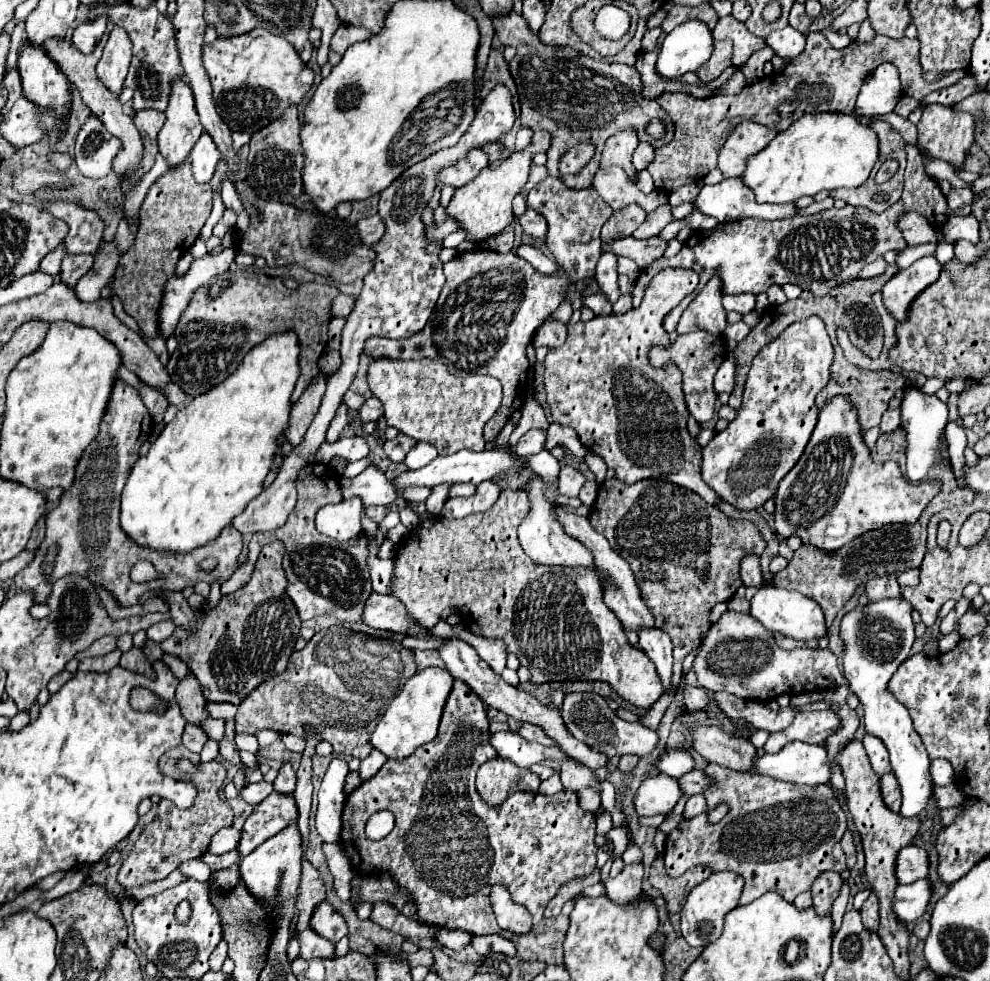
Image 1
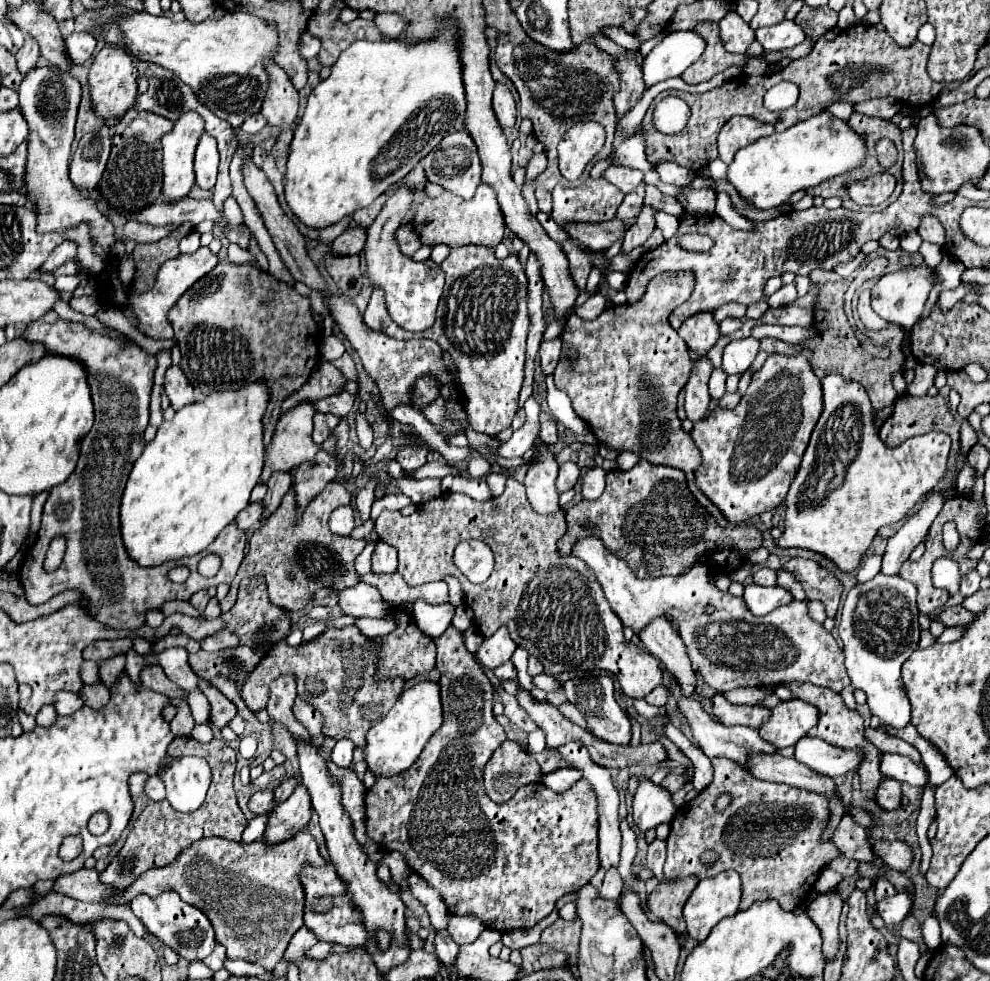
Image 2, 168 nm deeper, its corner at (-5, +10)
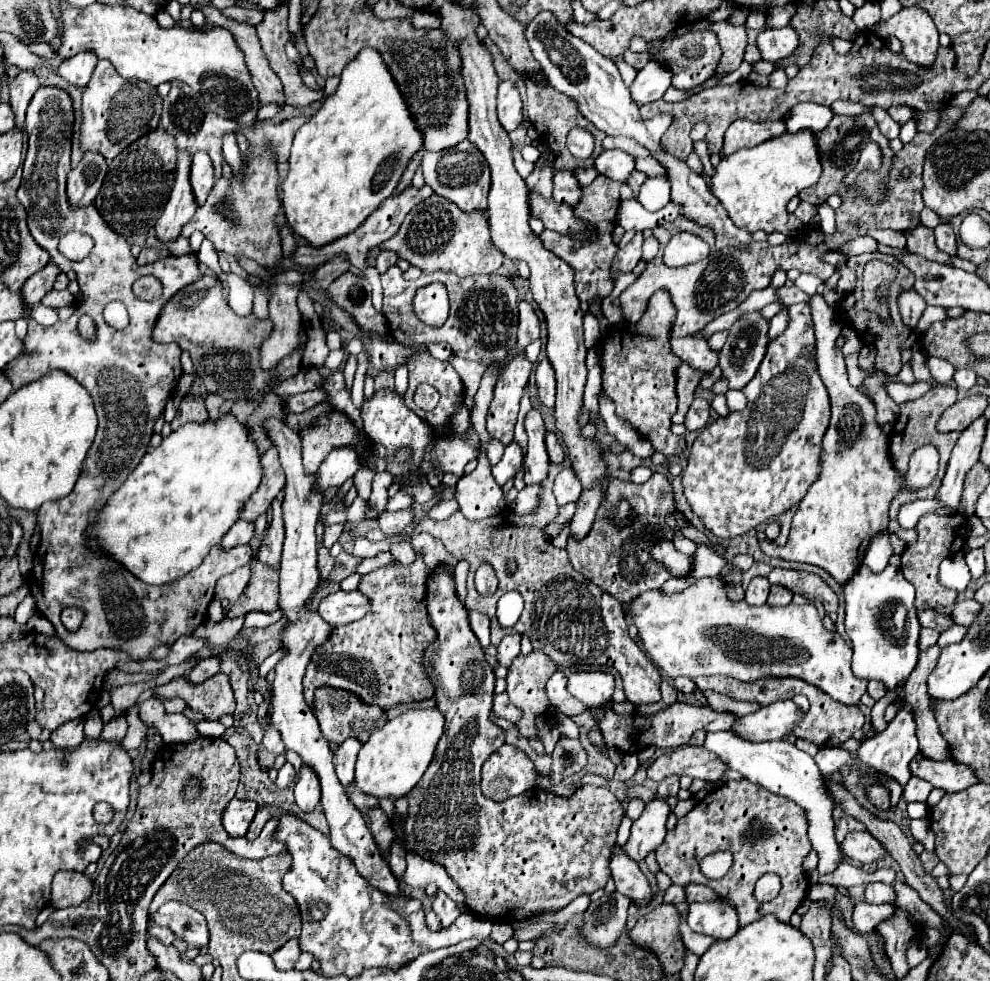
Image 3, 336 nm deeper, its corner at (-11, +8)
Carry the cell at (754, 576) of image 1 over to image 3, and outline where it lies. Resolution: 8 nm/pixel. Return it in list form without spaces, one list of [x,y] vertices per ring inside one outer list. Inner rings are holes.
[[[771,585],[771,601],[767,601],[769,605],[787,605],[791,603],[791,597],[793,593],[783,587],[783,585]]]

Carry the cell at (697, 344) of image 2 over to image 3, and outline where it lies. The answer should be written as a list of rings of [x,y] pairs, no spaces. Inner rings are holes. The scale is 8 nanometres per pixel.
[[[699,333],[687,335],[683,339],[671,339],[671,349],[677,357],[681,357],[681,361],[701,371],[713,371],[719,361],[719,353],[713,351],[707,339]]]

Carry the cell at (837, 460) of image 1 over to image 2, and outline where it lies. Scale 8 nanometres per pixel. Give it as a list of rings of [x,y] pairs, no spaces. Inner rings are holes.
[[[829,373],[825,375],[825,379],[821,379],[821,387],[823,387],[825,409],[813,429],[801,467],[787,493],[785,529],[783,529],[783,535],[777,539],[777,547],[781,549],[799,547],[799,549],[821,553],[827,559],[831,559],[843,573],[851,573],[859,567],[859,561],[869,549],[877,531],[883,525],[901,521],[905,513],[919,499],[931,493],[931,489],[943,477],[949,449],[951,449],[951,439],[945,433],[933,431],[933,433],[911,437],[899,447],[889,449],[885,447],[885,443],[879,439],[875,431],[873,407],[861,383],[849,381],[837,373]]]

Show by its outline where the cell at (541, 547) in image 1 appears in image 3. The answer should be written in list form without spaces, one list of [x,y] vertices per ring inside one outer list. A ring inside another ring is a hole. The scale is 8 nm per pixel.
[[[703,577],[679,593],[663,593],[661,589],[645,591],[627,603],[625,615],[635,623],[647,655],[671,679],[701,675],[709,677],[717,673],[739,681],[757,681],[761,677],[797,677],[847,705],[857,705],[861,695],[867,691],[867,681],[859,681],[851,673],[851,647],[837,631],[827,631],[823,627],[823,619],[813,603],[789,603],[785,607],[763,605],[759,609],[751,609],[745,601],[729,601],[725,595],[725,583],[719,581],[719,577]],[[767,649],[785,653],[787,661],[767,661]]]

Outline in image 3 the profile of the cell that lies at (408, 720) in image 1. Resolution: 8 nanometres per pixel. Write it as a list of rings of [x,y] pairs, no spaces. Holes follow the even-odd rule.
[[[437,707],[409,709],[387,721],[383,729],[371,733],[369,741],[359,751],[355,767],[355,781],[361,791],[375,797],[403,797],[409,793],[429,767],[435,747],[443,735],[443,725],[445,715]]]

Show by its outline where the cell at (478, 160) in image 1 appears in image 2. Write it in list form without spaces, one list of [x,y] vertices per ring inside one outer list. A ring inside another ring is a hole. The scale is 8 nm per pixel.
[[[455,131],[453,135],[447,135],[439,147],[429,151],[429,155],[423,159],[423,171],[429,183],[437,183],[461,199],[471,199],[481,183],[481,161],[471,135],[467,135],[467,131]]]

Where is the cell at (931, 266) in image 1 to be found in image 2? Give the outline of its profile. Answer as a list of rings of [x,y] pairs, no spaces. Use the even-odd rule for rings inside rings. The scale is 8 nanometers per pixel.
[[[927,265],[907,267],[907,269],[901,269],[901,271],[895,271],[895,273],[881,275],[881,279],[871,289],[873,311],[879,317],[883,317],[885,321],[899,323],[909,331],[919,321],[919,317],[923,313],[923,307],[925,307],[925,301],[927,301],[927,295],[931,291],[929,275],[933,275],[933,271]]]

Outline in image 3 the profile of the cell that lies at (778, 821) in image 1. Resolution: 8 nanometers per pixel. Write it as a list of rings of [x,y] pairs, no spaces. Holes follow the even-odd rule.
[[[747,779],[727,781],[699,801],[689,815],[677,821],[675,829],[667,833],[665,841],[657,849],[657,863],[675,885],[695,881],[711,887],[721,897],[729,897],[737,905],[741,927],[757,921],[765,913],[775,913],[779,921],[789,923],[789,917],[805,901],[809,887],[807,873],[801,867],[803,859],[811,851],[807,825],[807,813],[795,801],[775,795],[761,785],[749,783]],[[725,849],[733,853],[733,865],[729,873],[717,881],[707,879],[699,871],[699,859],[713,851]],[[765,873],[775,873],[781,877],[781,891],[775,899],[759,903],[753,895],[753,889],[757,879]]]

